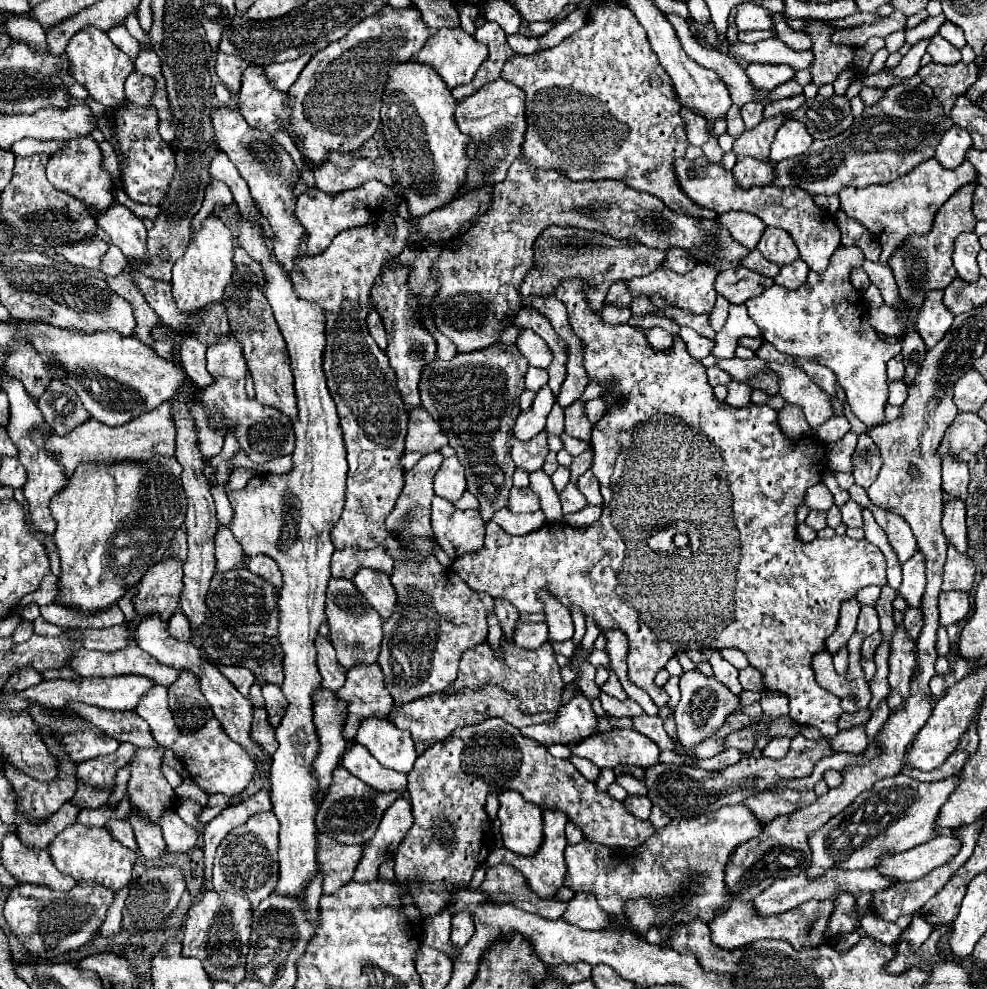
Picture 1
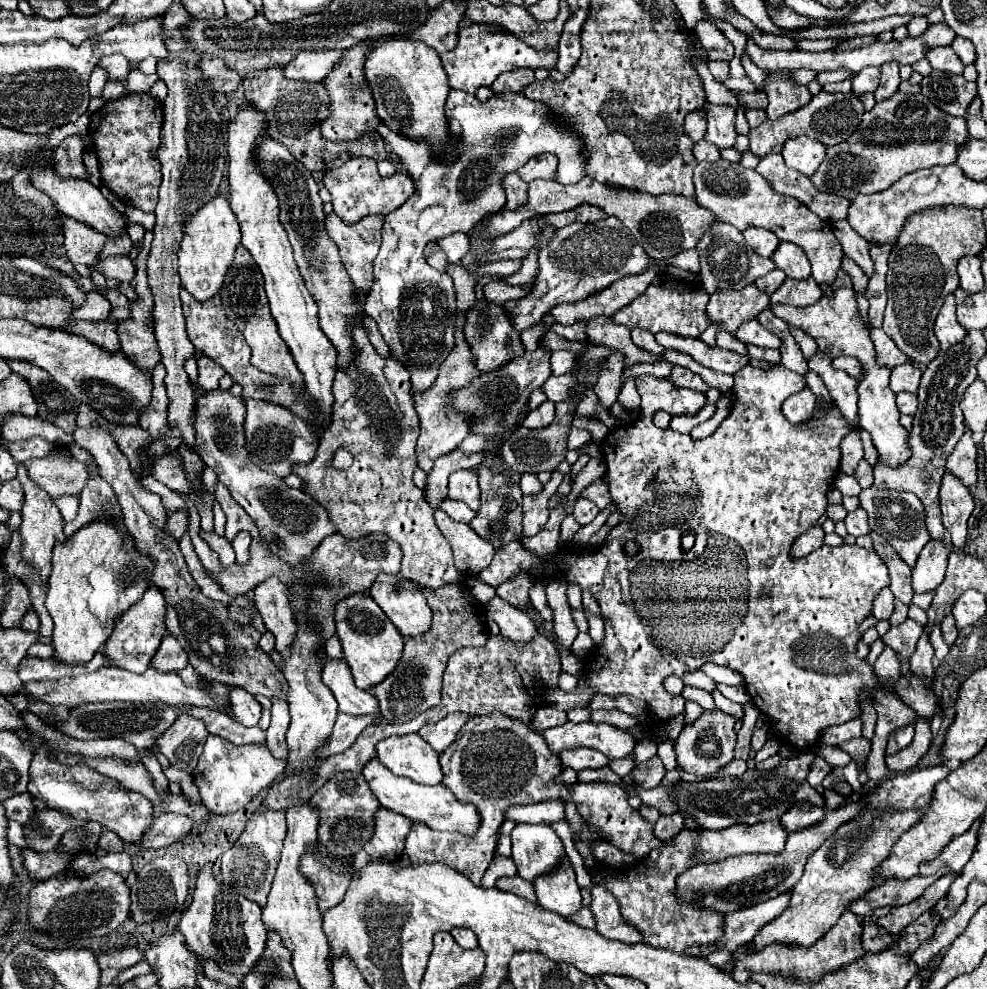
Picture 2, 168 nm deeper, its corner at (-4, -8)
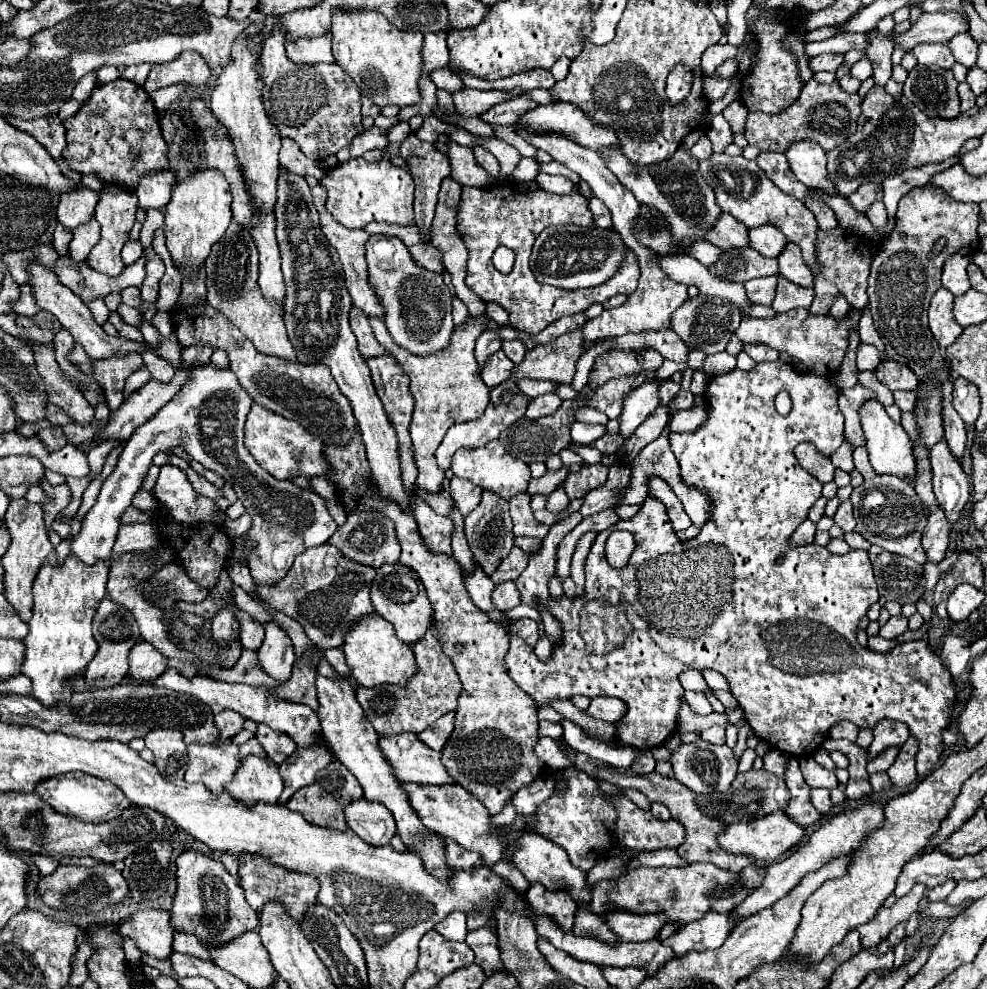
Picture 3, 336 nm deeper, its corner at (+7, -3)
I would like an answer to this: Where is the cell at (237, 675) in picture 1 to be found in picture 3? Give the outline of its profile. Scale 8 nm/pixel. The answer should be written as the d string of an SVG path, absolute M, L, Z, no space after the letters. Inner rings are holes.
M227 709L227 711L221 711L219 715L215 715L215 725L217 725L219 731L221 731L219 741L225 741L225 739L237 735L237 733L241 731L243 723L245 723L245 719L243 719L243 715L239 715L237 711L229 711L229 709Z

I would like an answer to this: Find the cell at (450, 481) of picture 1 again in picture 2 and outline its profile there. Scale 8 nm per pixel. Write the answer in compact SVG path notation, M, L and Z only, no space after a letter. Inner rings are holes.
M458 470L458 472L454 472L450 476L448 496L452 500L460 500L460 502L468 504L474 512L478 512L478 508L480 508L480 486L478 486L478 478L470 470Z

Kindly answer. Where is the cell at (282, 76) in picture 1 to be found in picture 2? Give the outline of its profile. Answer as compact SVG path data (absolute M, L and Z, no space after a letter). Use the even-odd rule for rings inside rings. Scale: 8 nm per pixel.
M306 50L284 66L284 74L288 80L320 82L332 72L332 68L340 62L342 56L344 50L316 50L316 52Z

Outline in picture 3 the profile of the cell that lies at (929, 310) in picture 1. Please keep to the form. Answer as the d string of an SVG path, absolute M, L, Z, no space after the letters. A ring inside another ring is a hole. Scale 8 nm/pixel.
M941 287L929 307L929 329L939 347L949 347L961 335L961 325L953 319L953 293Z

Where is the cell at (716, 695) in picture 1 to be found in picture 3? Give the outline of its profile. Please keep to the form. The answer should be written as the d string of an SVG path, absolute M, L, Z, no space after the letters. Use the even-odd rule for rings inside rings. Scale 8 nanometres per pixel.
M697 739L693 743L681 743L675 751L671 751L671 765L675 779L679 779L695 793L725 791L737 773L737 759L733 751L727 745L713 745L703 739Z

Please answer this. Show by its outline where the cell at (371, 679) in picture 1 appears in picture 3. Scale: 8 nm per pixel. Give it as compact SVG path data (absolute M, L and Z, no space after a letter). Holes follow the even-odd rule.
M315 741L313 745L301 749L297 747L281 765L279 775L285 783L285 789L281 793L279 803L287 803L287 799L301 787L315 781L315 773L323 767L327 767L333 761L333 753L323 747L323 743Z

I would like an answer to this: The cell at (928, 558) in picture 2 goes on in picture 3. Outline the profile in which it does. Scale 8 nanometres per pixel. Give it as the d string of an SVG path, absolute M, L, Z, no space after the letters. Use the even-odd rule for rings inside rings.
M937 507L929 515L929 521L927 521L927 527L923 529L923 539L921 539L921 545L925 549L929 563L939 563L947 555L949 531L951 531L951 525L947 523L947 517L943 515L943 511Z

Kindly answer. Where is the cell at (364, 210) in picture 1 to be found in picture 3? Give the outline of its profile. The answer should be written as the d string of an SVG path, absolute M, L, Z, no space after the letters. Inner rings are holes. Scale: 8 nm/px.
M317 184L311 188L311 193L315 207L319 213L319 221L325 237L329 239L329 243L337 249L339 253L339 259L341 259L341 265L343 265L343 271L345 271L345 287L353 299L353 305L355 307L361 307L367 315L371 317L383 317L383 307L379 307L379 301L377 301L377 295L371 291L371 287L367 285L367 263L365 263L365 243L369 239L369 233L365 229L347 229L343 227L341 223L335 223L335 219L331 219L331 213L327 211L324 206L327 201L326 189Z

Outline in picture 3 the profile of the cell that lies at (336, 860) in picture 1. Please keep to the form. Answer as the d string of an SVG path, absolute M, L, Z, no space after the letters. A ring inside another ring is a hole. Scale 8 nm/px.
M247 857L241 861L241 885L245 889L245 899L247 903L259 913L261 907L269 901L283 903L291 917L301 921L311 905L317 903L317 893L319 893L319 879L309 875L309 873L299 873L299 871L289 871L285 867L279 867L271 863L265 857Z

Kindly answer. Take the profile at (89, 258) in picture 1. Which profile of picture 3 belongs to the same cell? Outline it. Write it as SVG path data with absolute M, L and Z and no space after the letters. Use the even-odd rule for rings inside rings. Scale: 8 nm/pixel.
M83 185L79 191L75 191L71 195L61 195L61 201L57 205L57 221L67 231L75 231L75 227L91 221L97 199L99 199L99 193L83 187Z

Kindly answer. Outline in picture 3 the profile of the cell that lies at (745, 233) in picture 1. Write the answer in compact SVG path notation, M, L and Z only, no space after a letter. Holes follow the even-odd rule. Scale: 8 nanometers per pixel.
M771 225L749 229L749 247L753 247L765 257L777 257L779 249L783 249L785 243L787 243L787 237Z

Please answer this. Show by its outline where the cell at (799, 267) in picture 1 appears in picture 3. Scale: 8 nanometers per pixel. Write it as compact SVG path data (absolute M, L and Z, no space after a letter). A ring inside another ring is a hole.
M779 277L775 299L773 299L771 307L777 313L783 313L783 311L797 309L797 307L809 307L811 299L813 299L813 289L799 287L799 285L795 285L795 283Z

